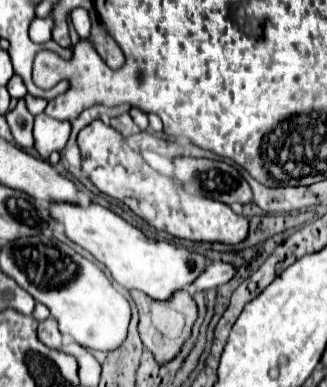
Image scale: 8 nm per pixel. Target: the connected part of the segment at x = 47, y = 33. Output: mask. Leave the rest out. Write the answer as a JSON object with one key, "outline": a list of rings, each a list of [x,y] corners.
{"outline":[[[36,18],[36,20],[32,20],[30,36],[36,42],[48,42],[52,38],[52,18]]]}

